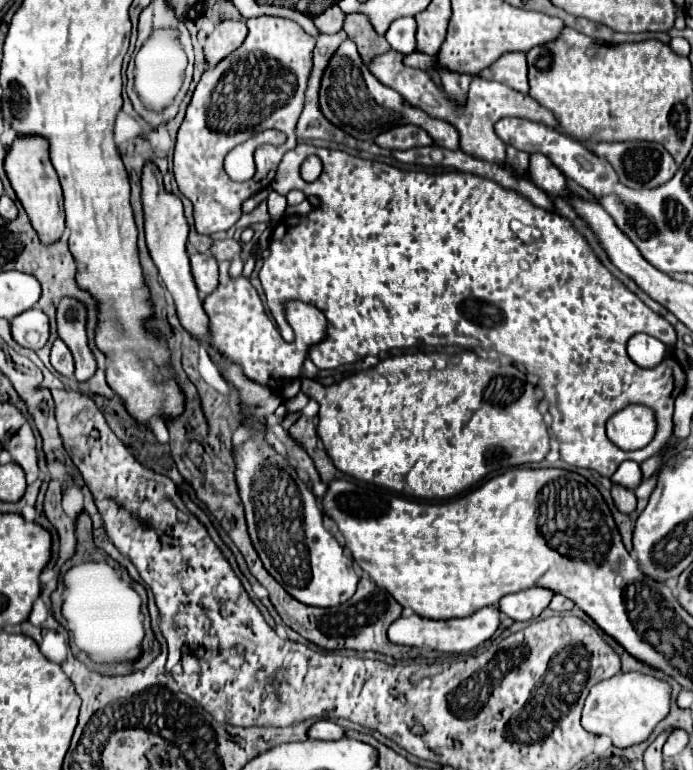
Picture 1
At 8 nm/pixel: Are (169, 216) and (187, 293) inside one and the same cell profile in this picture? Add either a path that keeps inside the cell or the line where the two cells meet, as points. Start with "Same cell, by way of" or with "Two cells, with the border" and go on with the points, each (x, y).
Same cell, by way of (173, 255)

